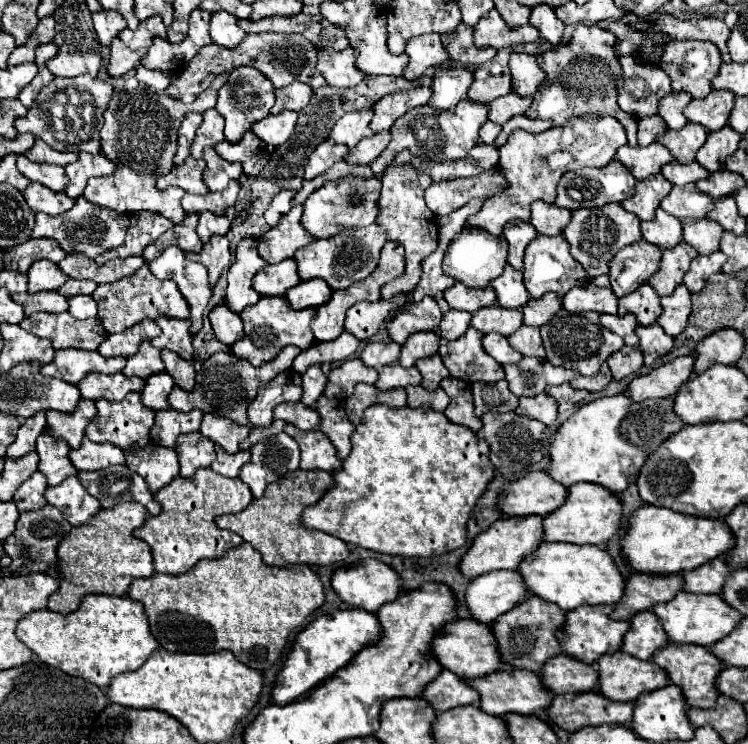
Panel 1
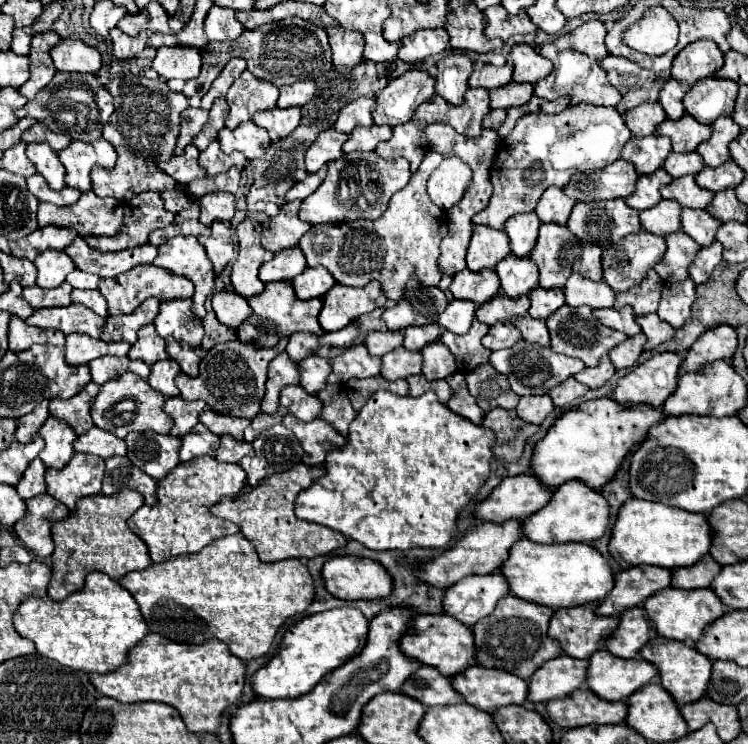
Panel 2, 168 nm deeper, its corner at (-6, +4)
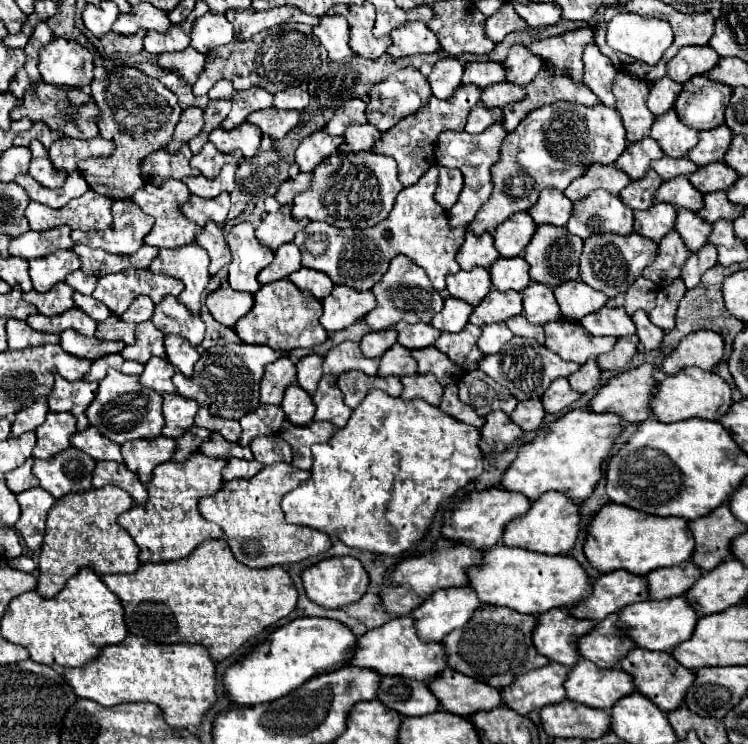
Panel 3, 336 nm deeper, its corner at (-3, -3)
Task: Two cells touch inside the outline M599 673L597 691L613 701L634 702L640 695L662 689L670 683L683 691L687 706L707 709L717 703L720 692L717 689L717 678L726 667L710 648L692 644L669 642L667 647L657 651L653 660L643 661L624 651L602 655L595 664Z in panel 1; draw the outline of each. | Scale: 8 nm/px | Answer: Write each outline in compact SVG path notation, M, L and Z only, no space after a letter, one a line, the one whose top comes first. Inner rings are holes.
M669 642L667 647L653 655L653 661L666 671L670 682L683 691L687 706L707 709L717 703L720 692L717 689L717 678L726 667L710 648L692 644Z
M622 650L602 655L595 666L597 666L599 673L597 691L613 701L634 702L640 698L640 695L662 689L671 683L666 671L656 665L653 660L643 661L624 653Z

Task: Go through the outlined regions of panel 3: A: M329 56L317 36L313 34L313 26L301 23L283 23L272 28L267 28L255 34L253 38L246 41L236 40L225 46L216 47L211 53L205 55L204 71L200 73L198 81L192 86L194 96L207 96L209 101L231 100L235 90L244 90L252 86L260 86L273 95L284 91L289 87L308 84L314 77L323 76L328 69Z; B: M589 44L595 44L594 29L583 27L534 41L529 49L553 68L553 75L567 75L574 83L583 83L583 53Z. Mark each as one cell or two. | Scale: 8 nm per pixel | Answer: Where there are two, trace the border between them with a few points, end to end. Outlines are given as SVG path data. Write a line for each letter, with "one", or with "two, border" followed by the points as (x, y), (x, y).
A: two, border (235, 89), (228, 79), (223, 78), (207, 92), (207, 95)
B: one

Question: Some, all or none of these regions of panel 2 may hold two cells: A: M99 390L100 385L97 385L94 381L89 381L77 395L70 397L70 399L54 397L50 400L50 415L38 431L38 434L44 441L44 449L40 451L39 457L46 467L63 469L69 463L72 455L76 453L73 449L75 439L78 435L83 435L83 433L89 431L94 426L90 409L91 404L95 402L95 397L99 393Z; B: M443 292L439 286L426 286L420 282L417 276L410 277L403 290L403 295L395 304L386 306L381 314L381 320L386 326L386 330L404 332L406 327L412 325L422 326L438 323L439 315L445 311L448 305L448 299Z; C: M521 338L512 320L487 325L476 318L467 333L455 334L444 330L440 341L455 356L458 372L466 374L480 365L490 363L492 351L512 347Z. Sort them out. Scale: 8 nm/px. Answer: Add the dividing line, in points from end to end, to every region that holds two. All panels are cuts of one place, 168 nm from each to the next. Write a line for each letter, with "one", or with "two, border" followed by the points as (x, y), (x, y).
A: two, border (50, 415), (62, 418), (77, 435)
B: one
C: two, border (490, 325), (482, 337), (481, 343), (491, 351)

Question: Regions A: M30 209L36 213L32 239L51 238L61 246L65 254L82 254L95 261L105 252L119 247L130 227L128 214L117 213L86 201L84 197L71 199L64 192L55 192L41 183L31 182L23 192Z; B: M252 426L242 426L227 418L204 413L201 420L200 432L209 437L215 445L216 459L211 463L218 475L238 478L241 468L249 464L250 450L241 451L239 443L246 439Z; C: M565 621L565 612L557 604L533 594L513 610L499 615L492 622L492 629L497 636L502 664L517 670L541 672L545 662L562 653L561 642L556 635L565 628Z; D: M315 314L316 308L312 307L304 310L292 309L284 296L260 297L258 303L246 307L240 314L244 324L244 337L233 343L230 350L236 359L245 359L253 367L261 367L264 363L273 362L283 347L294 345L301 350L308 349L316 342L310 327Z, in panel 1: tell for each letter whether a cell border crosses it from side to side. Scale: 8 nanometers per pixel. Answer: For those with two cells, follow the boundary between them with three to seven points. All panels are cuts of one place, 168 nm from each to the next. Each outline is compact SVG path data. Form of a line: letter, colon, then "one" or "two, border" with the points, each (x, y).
A: two, border (75, 200), (70, 208), (60, 214), (50, 215), (41, 211), (36, 213)
B: two, border (216, 444), (222, 446), (230, 453), (240, 450)
C: one
D: one

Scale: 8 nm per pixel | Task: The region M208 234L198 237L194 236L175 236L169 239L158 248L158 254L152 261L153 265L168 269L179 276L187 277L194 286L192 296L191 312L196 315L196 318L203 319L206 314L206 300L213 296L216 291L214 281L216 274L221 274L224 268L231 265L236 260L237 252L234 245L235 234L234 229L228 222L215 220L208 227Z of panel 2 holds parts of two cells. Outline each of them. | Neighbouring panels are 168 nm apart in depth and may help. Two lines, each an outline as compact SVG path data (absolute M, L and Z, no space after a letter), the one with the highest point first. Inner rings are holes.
M215 220L208 230L208 234L198 236L198 240L205 247L214 272L221 274L226 266L236 260L234 229L228 222Z
M181 235L172 237L159 246L152 264L187 277L193 283L191 312L196 318L203 319L206 314L206 300L216 293L214 288L216 273L198 237Z

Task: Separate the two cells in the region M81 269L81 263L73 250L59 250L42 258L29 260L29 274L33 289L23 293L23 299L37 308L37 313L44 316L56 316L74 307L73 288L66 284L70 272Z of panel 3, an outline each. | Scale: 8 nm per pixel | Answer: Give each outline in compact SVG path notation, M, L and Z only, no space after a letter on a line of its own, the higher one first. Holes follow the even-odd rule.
M59 250L42 258L29 260L29 274L33 290L48 292L64 282L70 272L81 269L81 263L73 250Z
M66 281L56 284L48 292L40 293L36 290L23 293L23 299L37 308L37 313L44 316L56 316L74 307L73 288Z

